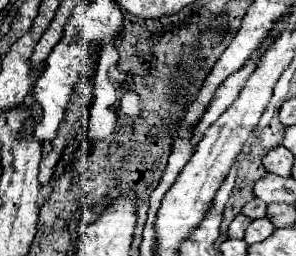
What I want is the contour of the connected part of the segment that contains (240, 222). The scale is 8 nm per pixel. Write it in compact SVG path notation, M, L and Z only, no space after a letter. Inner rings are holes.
M238 214L238 216L232 220L230 228L228 228L230 238L242 238L250 222L252 222L252 218L248 218L248 216L244 216L244 214Z

